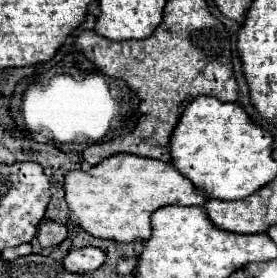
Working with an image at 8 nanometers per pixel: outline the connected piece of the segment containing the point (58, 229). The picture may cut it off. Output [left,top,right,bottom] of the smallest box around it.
[38,218,68,248]

